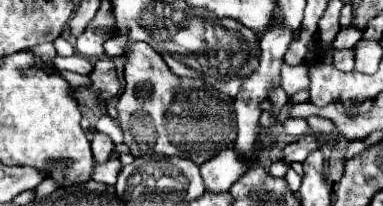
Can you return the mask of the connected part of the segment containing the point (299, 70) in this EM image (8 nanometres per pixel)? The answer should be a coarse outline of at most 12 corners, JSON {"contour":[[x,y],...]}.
{"contour":[[286,66],[282,88],[288,96],[310,86],[308,66]]}

